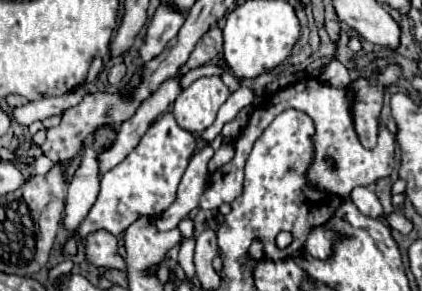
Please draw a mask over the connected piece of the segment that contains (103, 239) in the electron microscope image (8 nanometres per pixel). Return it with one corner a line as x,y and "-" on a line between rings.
98,231
98,233
88,235
84,243
84,251
92,265
126,271
126,261
124,257
118,255
118,239
110,235
108,231

